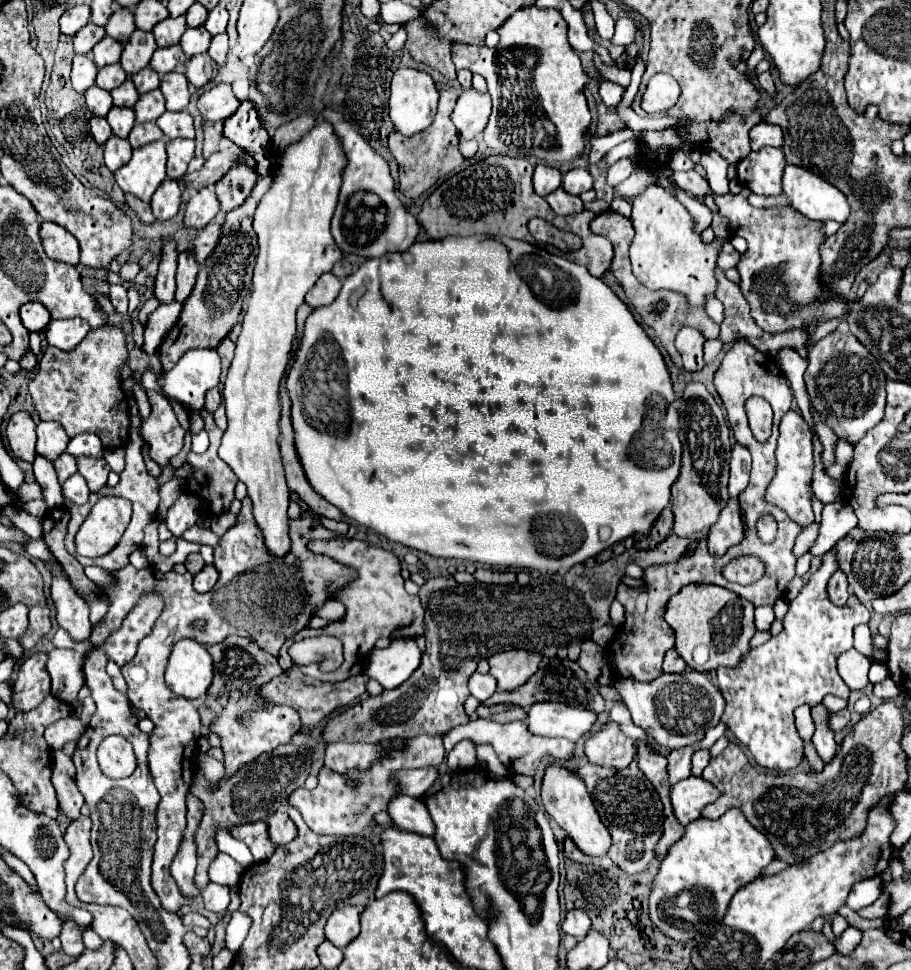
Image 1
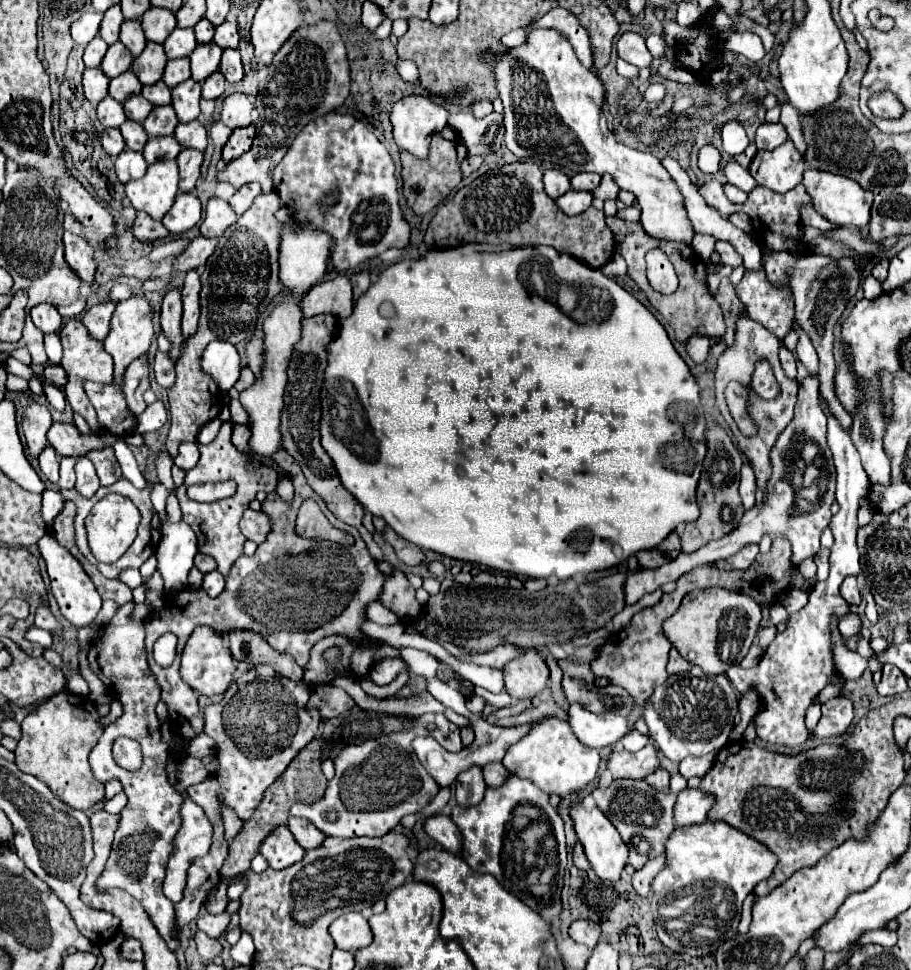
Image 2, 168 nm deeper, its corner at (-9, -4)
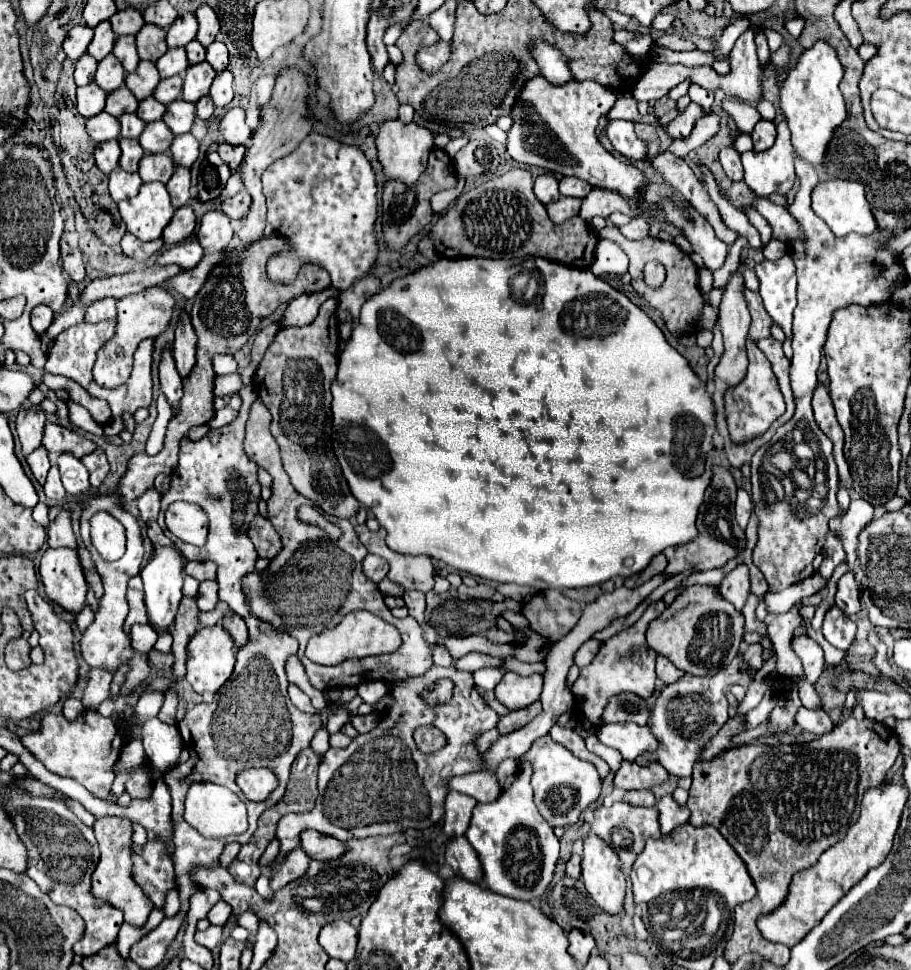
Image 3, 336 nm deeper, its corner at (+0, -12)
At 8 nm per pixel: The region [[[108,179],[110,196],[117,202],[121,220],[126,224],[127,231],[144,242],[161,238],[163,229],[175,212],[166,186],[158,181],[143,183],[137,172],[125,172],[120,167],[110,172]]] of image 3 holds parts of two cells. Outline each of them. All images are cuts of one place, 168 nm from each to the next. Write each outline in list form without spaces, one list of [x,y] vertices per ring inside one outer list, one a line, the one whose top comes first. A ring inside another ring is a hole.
[[[120,167],[110,172],[108,179],[110,196],[117,203],[137,196],[139,188],[143,183],[137,172],[125,172]]]
[[[158,181],[142,183],[137,196],[121,200],[117,206],[121,220],[126,224],[127,231],[144,242],[161,238],[163,229],[170,222],[175,212],[166,186]]]

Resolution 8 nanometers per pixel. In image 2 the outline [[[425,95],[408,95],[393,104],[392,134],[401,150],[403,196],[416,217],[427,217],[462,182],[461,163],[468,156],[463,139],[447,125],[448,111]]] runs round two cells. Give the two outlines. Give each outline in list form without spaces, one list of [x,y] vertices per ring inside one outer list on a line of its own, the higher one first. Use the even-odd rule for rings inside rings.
[[[408,95],[393,104],[392,134],[401,151],[420,159],[429,157],[432,137],[445,129],[448,111],[425,95]]]
[[[447,126],[441,132],[437,132],[431,139],[429,157],[425,159],[412,156],[410,152],[401,151],[401,178],[403,179],[403,196],[407,206],[416,217],[427,217],[437,209],[462,182],[461,163],[468,156],[463,139],[459,137],[453,128]]]

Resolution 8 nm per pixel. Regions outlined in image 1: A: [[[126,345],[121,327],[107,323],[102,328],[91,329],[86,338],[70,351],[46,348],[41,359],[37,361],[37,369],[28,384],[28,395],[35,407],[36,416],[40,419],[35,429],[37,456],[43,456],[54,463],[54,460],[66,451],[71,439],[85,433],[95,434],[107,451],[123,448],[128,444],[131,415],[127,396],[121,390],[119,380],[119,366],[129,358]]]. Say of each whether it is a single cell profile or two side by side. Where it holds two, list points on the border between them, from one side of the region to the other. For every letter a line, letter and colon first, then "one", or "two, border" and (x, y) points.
A: two, border (40, 421), (55, 420), (70, 439)

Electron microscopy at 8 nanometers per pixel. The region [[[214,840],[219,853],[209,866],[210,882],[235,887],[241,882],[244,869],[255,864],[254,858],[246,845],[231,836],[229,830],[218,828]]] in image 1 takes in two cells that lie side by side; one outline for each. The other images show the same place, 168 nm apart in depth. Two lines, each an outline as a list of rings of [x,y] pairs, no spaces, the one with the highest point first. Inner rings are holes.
[[[218,828],[214,833],[214,840],[218,851],[231,856],[243,869],[255,864],[246,845],[231,836],[229,830]]]
[[[219,852],[210,863],[208,877],[212,883],[232,888],[241,882],[243,873],[243,867],[236,860],[226,853]]]

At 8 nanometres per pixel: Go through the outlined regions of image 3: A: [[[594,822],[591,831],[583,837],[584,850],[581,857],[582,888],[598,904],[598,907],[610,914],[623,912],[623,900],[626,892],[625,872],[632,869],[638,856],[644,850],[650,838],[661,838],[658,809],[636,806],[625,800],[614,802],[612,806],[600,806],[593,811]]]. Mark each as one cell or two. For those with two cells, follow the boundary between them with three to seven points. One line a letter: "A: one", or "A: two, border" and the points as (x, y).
A: two, border (590, 831), (593, 831), (615, 853), (618, 857), (620, 868), (624, 872)

